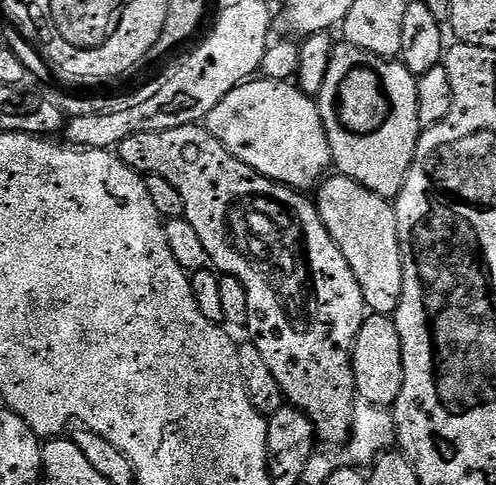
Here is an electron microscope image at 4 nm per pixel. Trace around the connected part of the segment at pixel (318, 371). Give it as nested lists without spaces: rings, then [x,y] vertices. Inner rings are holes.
[[[198,124],[180,126],[176,130],[164,130],[163,132],[132,134],[132,138],[124,138],[124,142],[118,144],[116,154],[129,168],[142,174],[159,176],[166,179],[167,182],[172,182],[172,186],[176,186],[180,198],[184,198],[185,220],[192,224],[192,229],[196,230],[197,237],[203,242],[209,263],[222,276],[236,278],[244,286],[244,290],[248,294],[248,322],[245,331],[250,332],[249,343],[254,344],[256,350],[260,350],[260,358],[264,358],[264,362],[268,362],[268,370],[272,370],[272,378],[276,378],[276,382],[280,382],[283,397],[310,419],[314,427],[314,435],[321,443],[323,440],[326,444],[345,445],[350,438],[350,428],[354,424],[354,409],[356,407],[354,362],[352,359],[354,339],[360,326],[366,321],[368,309],[364,302],[364,294],[360,290],[360,282],[356,282],[356,274],[352,274],[352,266],[348,266],[348,258],[344,258],[344,254],[340,254],[340,246],[336,246],[332,234],[328,234],[317,207],[311,201],[309,204],[302,197],[305,195],[301,191],[288,188],[284,184],[278,184],[275,180],[269,180],[259,172],[254,172],[252,166],[240,162],[240,158],[228,154],[228,150],[224,150],[224,146],[220,142],[216,142],[216,138],[212,138],[210,131]]]

